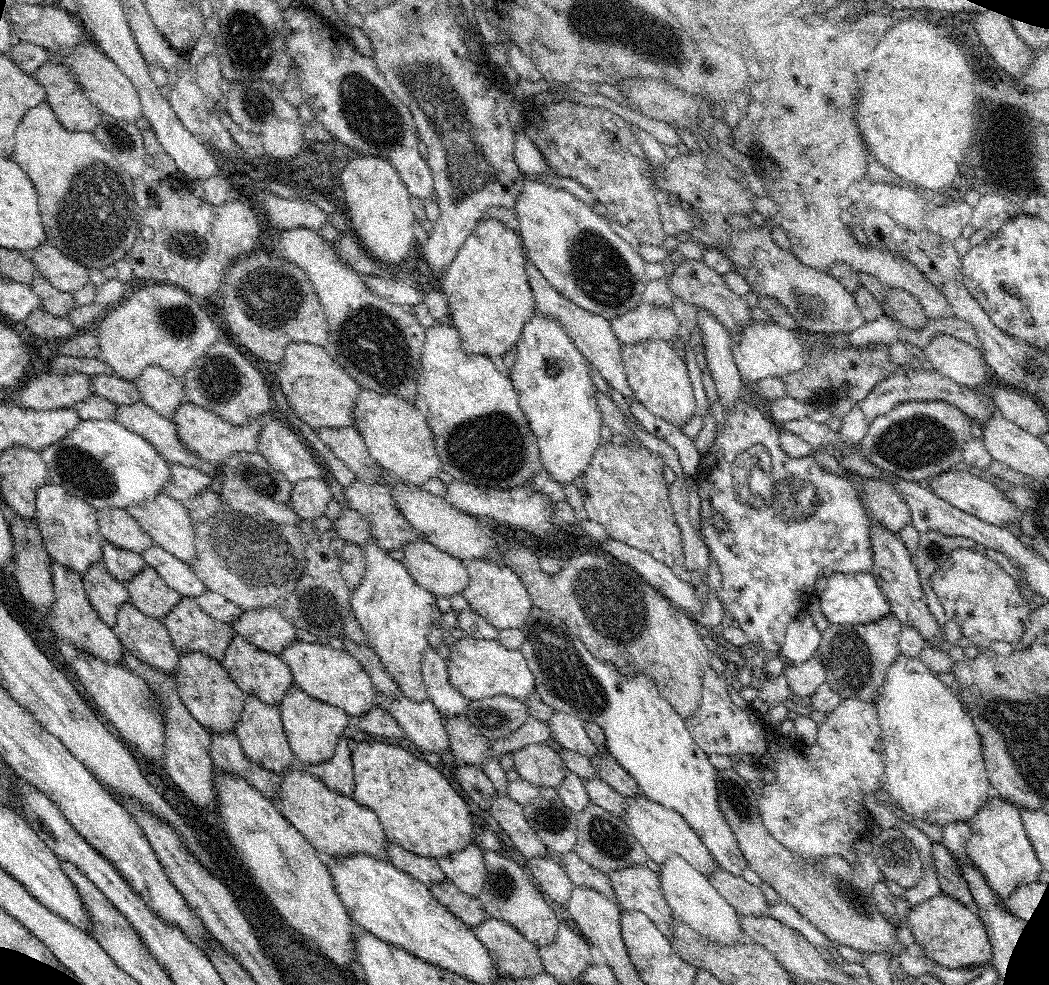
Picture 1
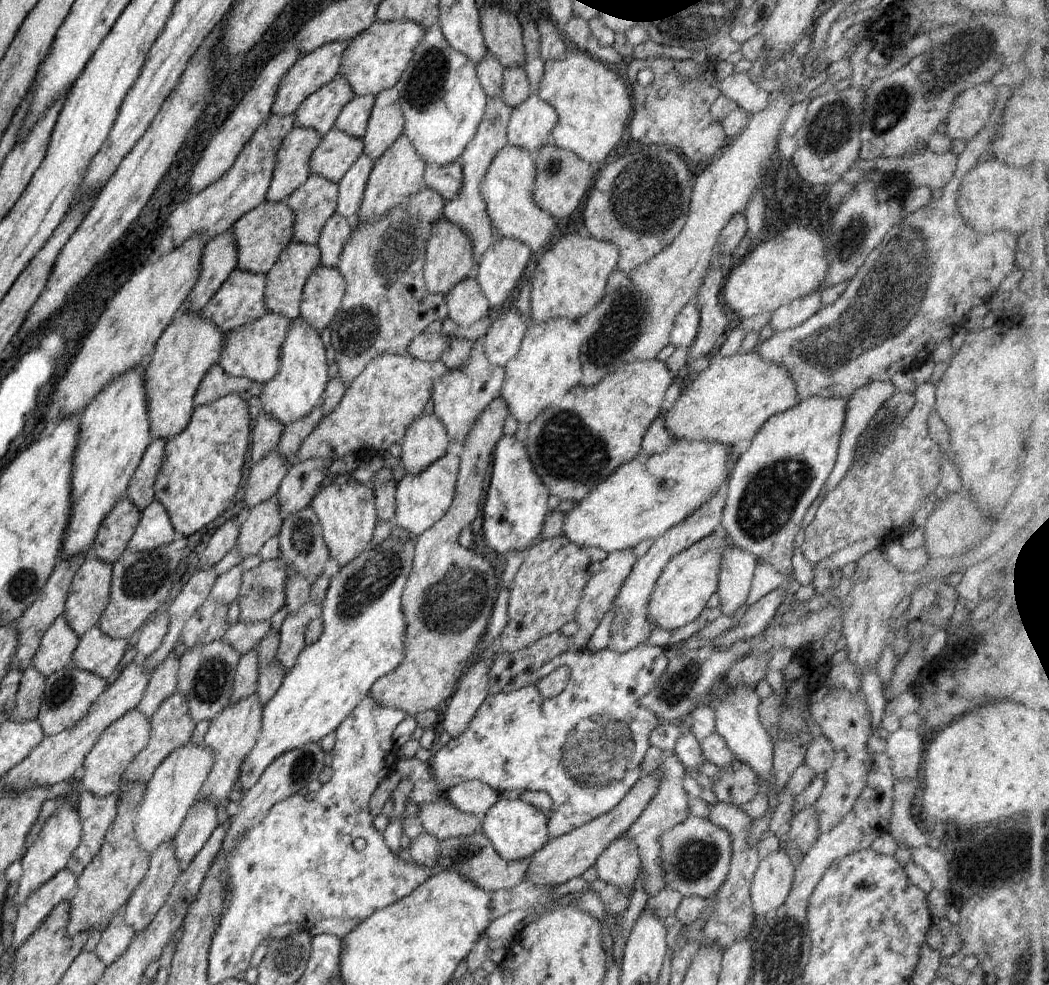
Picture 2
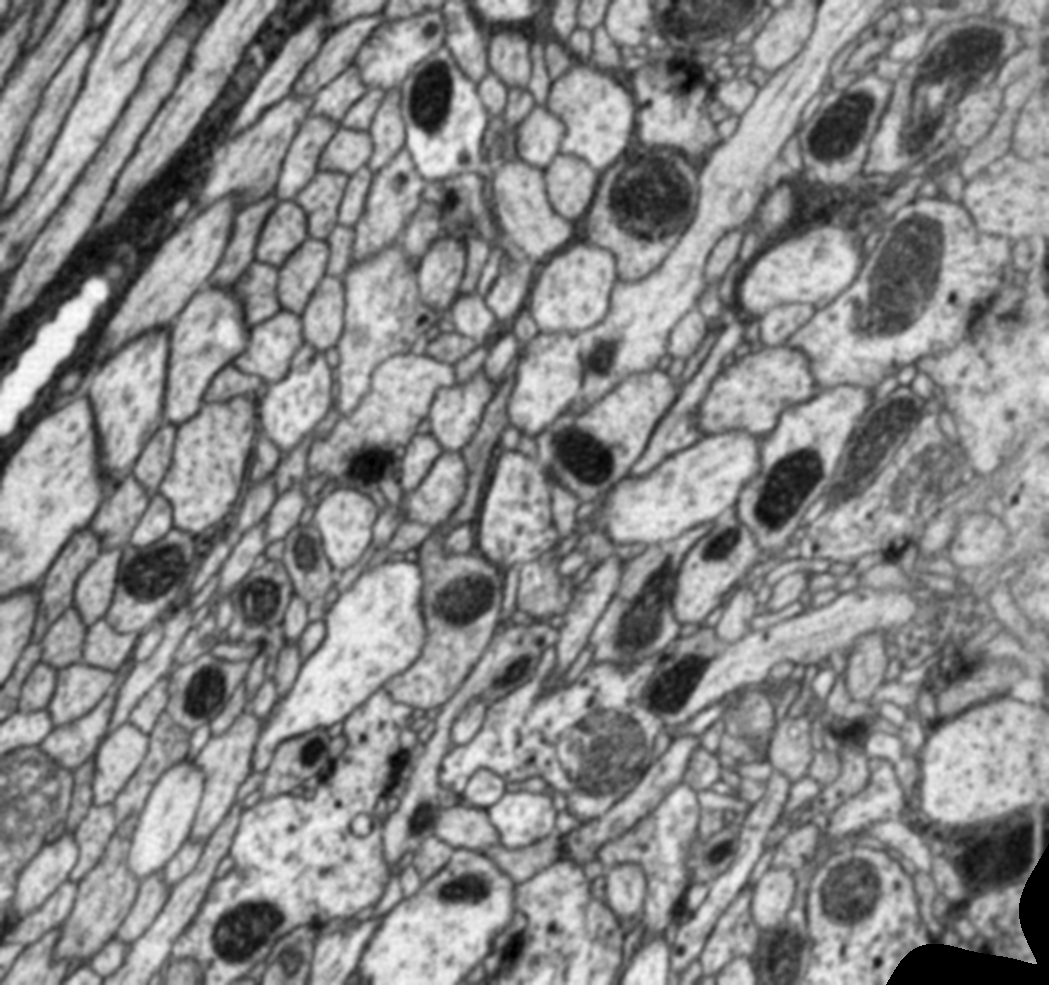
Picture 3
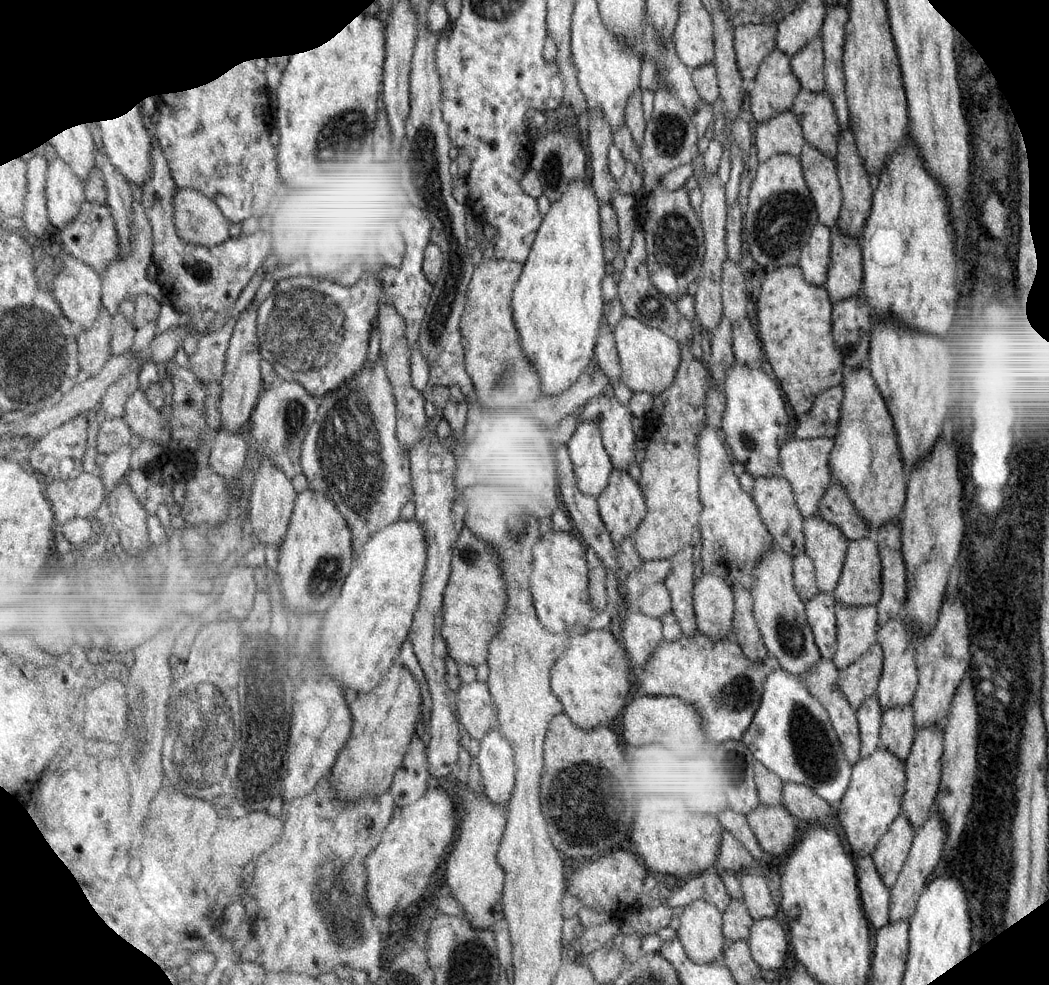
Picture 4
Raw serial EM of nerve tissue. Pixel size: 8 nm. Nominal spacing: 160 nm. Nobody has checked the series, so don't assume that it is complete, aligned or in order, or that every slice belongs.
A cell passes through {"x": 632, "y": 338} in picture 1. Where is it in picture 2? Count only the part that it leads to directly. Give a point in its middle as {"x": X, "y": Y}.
{"x": 738, "y": 567}

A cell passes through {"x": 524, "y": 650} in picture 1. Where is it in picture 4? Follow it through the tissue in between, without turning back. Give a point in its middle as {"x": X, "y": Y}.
{"x": 556, "y": 305}

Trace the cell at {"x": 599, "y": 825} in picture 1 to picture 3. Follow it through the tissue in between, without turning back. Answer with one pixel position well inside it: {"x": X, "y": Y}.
{"x": 200, "y": 690}

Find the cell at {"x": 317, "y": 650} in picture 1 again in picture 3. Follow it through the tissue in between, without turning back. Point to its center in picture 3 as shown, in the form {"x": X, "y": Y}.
{"x": 291, "y": 409}

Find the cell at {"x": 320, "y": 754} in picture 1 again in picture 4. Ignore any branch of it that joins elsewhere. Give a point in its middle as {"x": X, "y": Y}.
{"x": 804, "y": 468}

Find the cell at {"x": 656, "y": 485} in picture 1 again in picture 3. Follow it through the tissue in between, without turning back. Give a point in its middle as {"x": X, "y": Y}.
{"x": 542, "y": 593}

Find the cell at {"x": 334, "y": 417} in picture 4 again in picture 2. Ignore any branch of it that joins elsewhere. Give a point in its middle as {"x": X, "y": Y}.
{"x": 631, "y": 628}

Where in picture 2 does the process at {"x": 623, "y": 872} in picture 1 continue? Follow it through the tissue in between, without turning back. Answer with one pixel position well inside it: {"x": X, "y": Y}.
{"x": 170, "y": 728}

